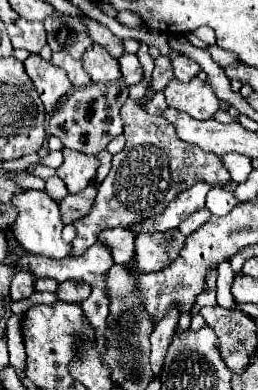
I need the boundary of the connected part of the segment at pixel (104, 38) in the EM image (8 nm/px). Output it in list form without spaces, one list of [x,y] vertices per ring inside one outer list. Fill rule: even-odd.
[[[80,16],[78,20],[82,20],[82,24],[86,24],[86,32],[90,32],[90,38],[96,42],[96,44],[100,44],[100,46],[104,46],[114,58],[120,58],[122,56],[122,42],[104,26],[104,24],[100,24],[98,20],[94,20],[94,18],[88,18],[88,16]]]

